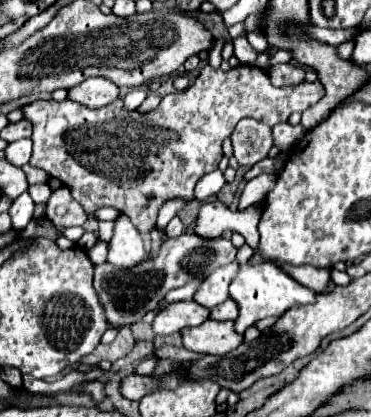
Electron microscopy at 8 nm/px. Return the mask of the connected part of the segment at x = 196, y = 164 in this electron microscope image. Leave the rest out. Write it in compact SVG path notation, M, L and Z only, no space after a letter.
M204 66L190 88L164 96L160 106L150 114L126 110L122 106L122 98L98 110L90 110L72 100L36 100L24 106L24 118L34 124L34 152L30 158L30 166L42 168L50 178L58 178L62 186L70 188L74 200L78 200L88 214L100 206L112 206L124 214L130 214L132 224L142 234L148 234L154 228L158 210L166 200L194 200L196 182L204 174L218 168L218 162L222 160L222 140L230 136L230 132L242 118L254 118L266 122L268 126L274 126L288 120L292 112L304 112L322 96L324 86L318 80L276 88L272 86L268 74L256 66L236 66L228 72Z

